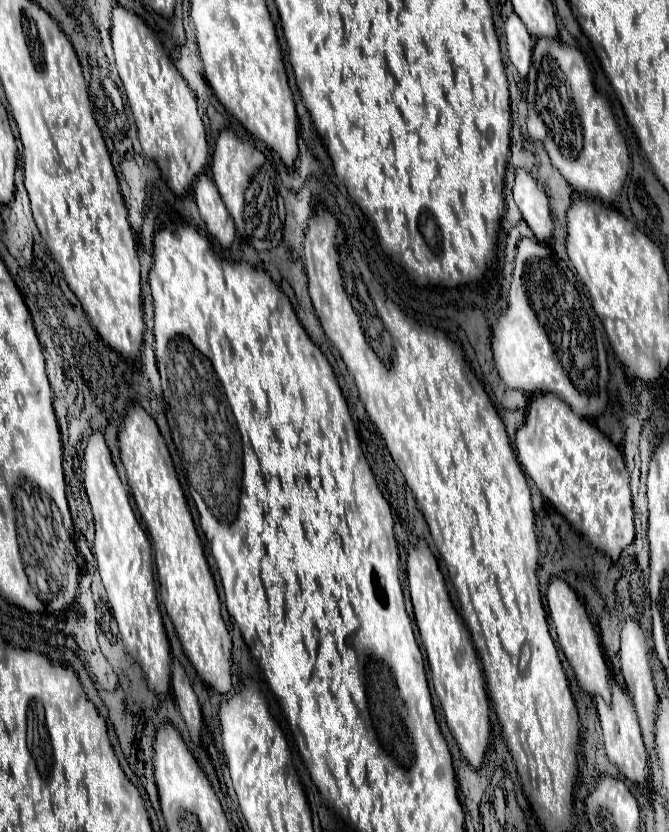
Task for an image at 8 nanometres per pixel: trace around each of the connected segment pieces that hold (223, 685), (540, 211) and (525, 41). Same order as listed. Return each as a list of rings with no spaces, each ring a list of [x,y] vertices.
[[[131,404],[127,408],[123,428],[119,430],[119,448],[131,494],[151,536],[161,600],[167,614],[175,624],[183,650],[197,674],[211,688],[225,694],[231,688],[231,636],[221,616],[221,600],[165,440],[155,420],[145,408],[141,408],[141,404]]]
[[[517,168],[515,170],[515,186],[513,186],[513,198],[519,206],[523,220],[533,230],[535,238],[539,242],[545,242],[553,234],[553,220],[549,212],[549,198],[543,190],[543,186],[531,176],[531,172]]]
[[[511,14],[505,20],[505,42],[507,42],[511,64],[517,68],[521,76],[527,76],[535,42],[531,34],[525,30],[525,24],[521,22],[521,18],[517,18],[517,14]]]

